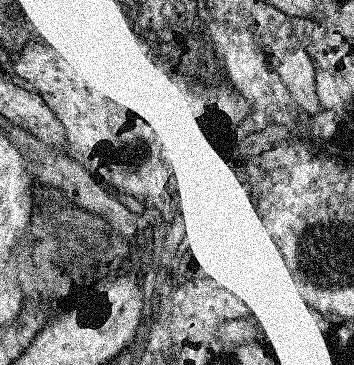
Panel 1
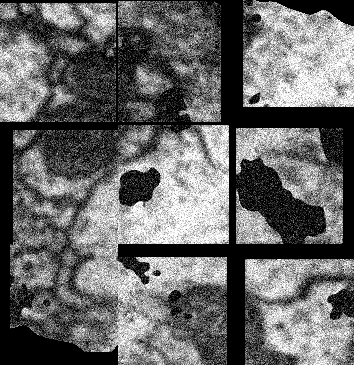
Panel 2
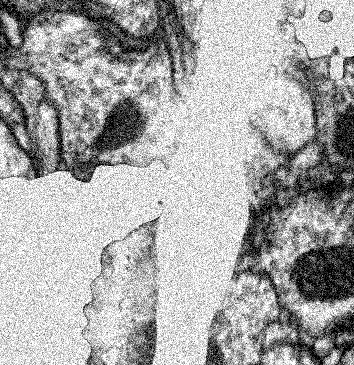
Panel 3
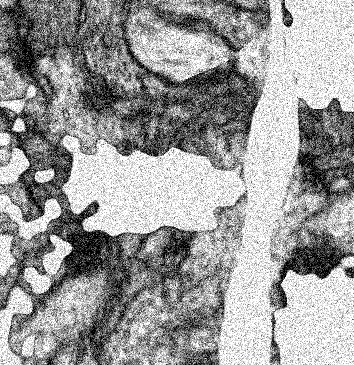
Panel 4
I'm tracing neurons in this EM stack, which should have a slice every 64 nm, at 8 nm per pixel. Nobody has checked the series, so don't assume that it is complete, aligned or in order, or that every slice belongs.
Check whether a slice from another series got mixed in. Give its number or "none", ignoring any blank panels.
2

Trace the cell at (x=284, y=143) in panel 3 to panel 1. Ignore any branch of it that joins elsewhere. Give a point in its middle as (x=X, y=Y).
(x=249, y=70)

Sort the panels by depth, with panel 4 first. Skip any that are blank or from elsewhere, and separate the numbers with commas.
4, 1, 3

